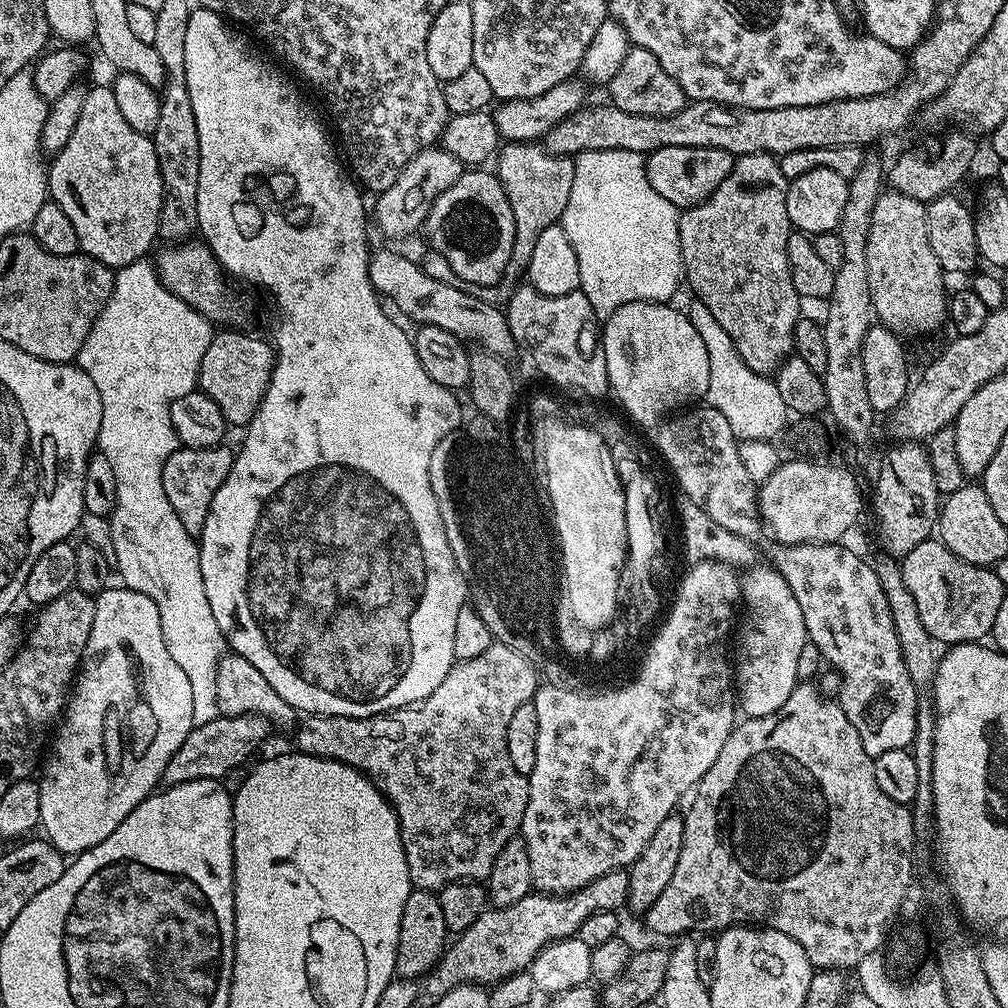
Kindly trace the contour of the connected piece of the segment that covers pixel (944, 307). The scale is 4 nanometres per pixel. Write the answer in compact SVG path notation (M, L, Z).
M891 190L881 191L880 197L874 202L874 212L872 214L872 225L870 226L870 238L866 242L866 270L870 273L870 298L872 299L872 311L875 319L883 327L889 328L892 332L899 334L901 337L916 336L919 332L932 332L941 323L945 323L948 315L948 297L949 293L944 292L944 279L946 273L940 267L938 258L934 258L933 251L930 250L930 234L926 234L926 207L921 201L910 198L901 192Z

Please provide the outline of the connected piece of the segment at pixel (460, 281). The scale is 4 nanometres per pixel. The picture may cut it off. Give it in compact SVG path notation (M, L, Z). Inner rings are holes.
M536 142L505 143L495 157L494 171L499 176L514 210L514 250L507 272L496 284L471 284L466 282L466 278L458 278L458 274L450 268L450 262L446 262L442 254L431 250L425 251L424 260L422 259L424 272L430 274L430 278L438 278L438 282L446 282L466 294L474 294L474 298L482 298L482 302L503 305L525 279L530 254L534 254L534 245L538 243L542 230L546 230L546 226L551 224L561 223L566 202L570 202L570 186L574 186L575 165L573 157L556 156Z

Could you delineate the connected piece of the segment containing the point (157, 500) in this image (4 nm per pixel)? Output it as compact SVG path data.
M145 258L143 260L135 260L130 262L126 266L115 269L114 275L112 277L112 293L110 298L106 302L106 306L102 310L102 314L98 314L98 318L94 322L94 326L90 330L90 334L86 334L86 342L82 342L82 350L77 354L75 363L84 371L89 378L94 381L94 390L102 398L102 422L98 425L100 429L100 439L98 441L98 451L102 454L106 454L106 459L110 461L110 467L114 469L114 478L118 478L118 502L116 503L116 508L113 510L110 517L110 523L112 525L112 541L114 542L114 554L116 559L114 561L115 571L118 573L120 571L120 576L124 579L122 582L124 588L129 588L130 590L138 590L138 594L146 594L146 598L150 598L150 602L154 602L154 606L158 606L158 618L162 618L162 638L166 642L166 650L170 650L170 658L174 658L174 662L178 662L178 667L184 671L186 674L186 679L190 682L190 691L194 697L194 718L192 719L193 725L205 724L211 720L215 720L217 716L220 715L218 706L218 662L220 661L221 656L225 655L226 652L226 641L222 630L218 630L218 622L214 622L214 614L210 611L210 602L206 602L206 586L202 583L202 566L200 565L200 546L197 540L197 537L191 536L190 533L186 530L186 526L182 526L181 520L178 519L178 514L174 514L174 506L170 506L170 498L166 498L166 490L162 490L162 466L166 466L166 458L170 458L170 454L174 454L178 447L178 441L176 439L176 431L172 425L172 419L170 418L170 410L172 409L172 404L178 398L182 398L186 394L197 391L199 382L200 382L200 367L202 366L202 358L206 354L206 346L210 346L214 335L213 325L206 319L205 316L201 314L198 310L194 310L182 298L178 298L170 289L168 289L162 281L160 281L160 276L156 273L156 265L151 259Z

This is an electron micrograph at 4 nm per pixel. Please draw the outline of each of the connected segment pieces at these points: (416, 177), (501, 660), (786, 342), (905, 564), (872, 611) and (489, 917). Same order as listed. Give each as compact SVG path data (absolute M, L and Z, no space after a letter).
M433 146L422 150L401 170L394 186L390 186L385 192L377 195L374 224L376 220L381 234L389 236L392 240L412 236L416 231L419 233L436 199L446 190L450 190L450 186L454 186L454 182L458 182L458 178L462 178L465 171L466 165L443 146Z
M493 642L490 650L482 650L478 658L461 660L453 663L450 674L442 678L442 686L430 694L430 698L420 700L416 704L407 704L405 708L395 708L392 712L380 712L376 716L366 718L354 718L353 716L309 716L295 725L296 732L295 751L303 752L306 756L317 756L327 760L337 760L351 768L357 768L371 780L375 788L386 799L394 811L400 823L400 837L402 846L406 850L406 866L410 870L410 878L413 885L420 890L439 890L447 884L453 884L455 880L487 881L490 870L494 866L494 858L520 831L520 823L526 814L526 802L528 801L528 777L518 774L514 765L510 763L510 754L506 751L506 729L510 723L510 717L516 713L518 706L529 703L536 695L538 679L536 680L537 665L518 650L514 650L508 644Z
M769 152L738 156L736 165L732 167L730 174L726 174L726 182L722 182L722 186L718 186L718 190L714 190L714 194L710 198L706 198L692 208L683 209L680 214L680 258L686 284L696 291L695 299L701 300L706 306L706 310L710 310L710 314L714 314L714 318L718 318L718 326L722 326L722 330L726 330L726 334L730 334L730 342L734 342L734 350L738 350L742 362L746 362L746 366L750 366L750 370L766 377L771 377L776 373L784 361L793 355L794 326L802 315L802 309L800 309L802 297L794 290L794 278L790 278L790 262L786 262L786 242L789 234L794 231L790 218L786 214L786 194L789 183L789 180L782 174L779 159L771 156Z
M929 538L922 542L922 546L914 546L910 554L906 554L899 561L902 570L902 582L906 582L906 590L910 590L915 604L918 606L918 615L922 618L922 626L930 630L930 634L941 644L975 644L983 641L994 626L994 618L1002 606L1002 598L1006 594L1006 586L996 577L991 567L971 564L958 558L941 544L939 539Z
M840 542L834 544L789 544L787 546L773 543L771 545L773 560L771 560L771 563L776 571L782 574L782 578L786 578L790 590L794 590L794 598L798 598L798 606L802 606L802 618L806 622L810 643L818 646L821 657L833 669L840 672L842 686L838 702L842 706L846 718L850 718L854 730L858 730L858 738L862 738L862 746L866 750L866 754L870 754L875 758L878 754L886 754L886 750L898 750L899 748L908 748L911 745L914 738L914 730L916 729L918 689L912 684L910 674L906 670L906 662L902 662L902 650L898 646L898 634L894 634L894 618L890 618L890 605L886 603L886 594L882 594L882 586L878 582L878 574L875 567L871 563L867 564L858 553L851 552L848 548L843 548L844 546Z
M621 870L602 874L602 878L594 878L594 882L588 886L582 886L576 892L568 892L565 896L533 891L526 898L514 902L514 906L489 907L478 918L478 922L474 922L474 926L459 933L445 947L436 967L427 975L428 981L423 981L423 999L438 1001L442 994L459 984L495 986L515 972L525 971L548 944L575 937L578 926L582 926L590 914L614 912L623 909L627 903L628 874Z

